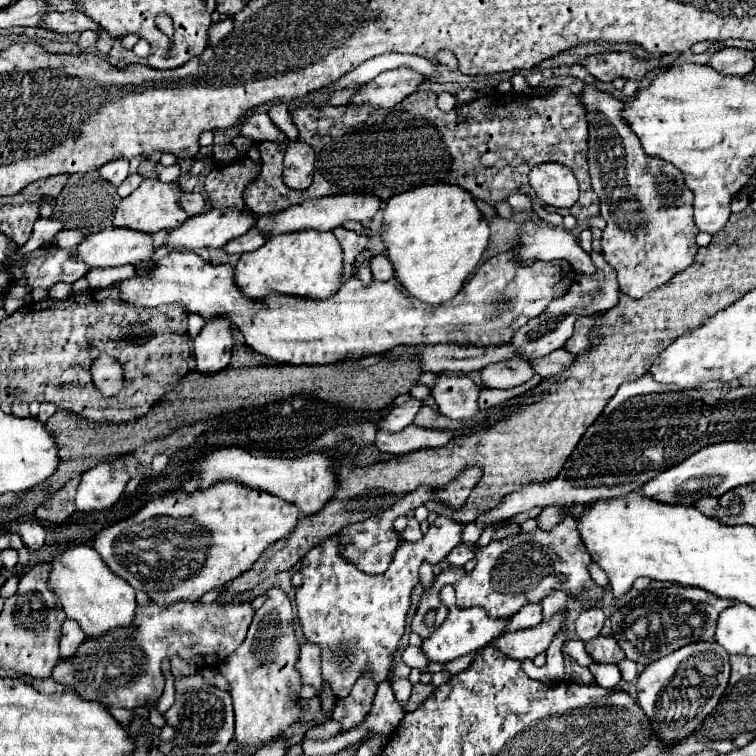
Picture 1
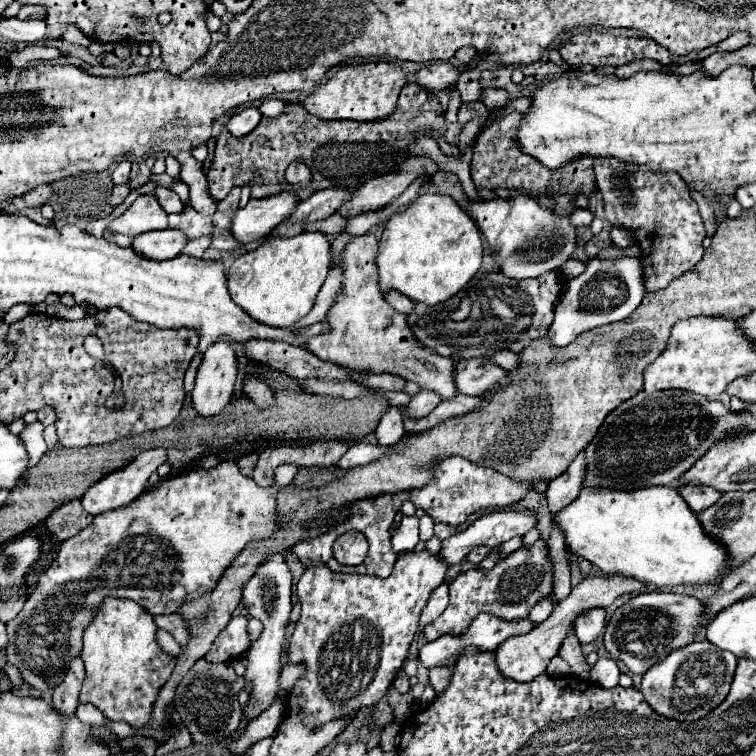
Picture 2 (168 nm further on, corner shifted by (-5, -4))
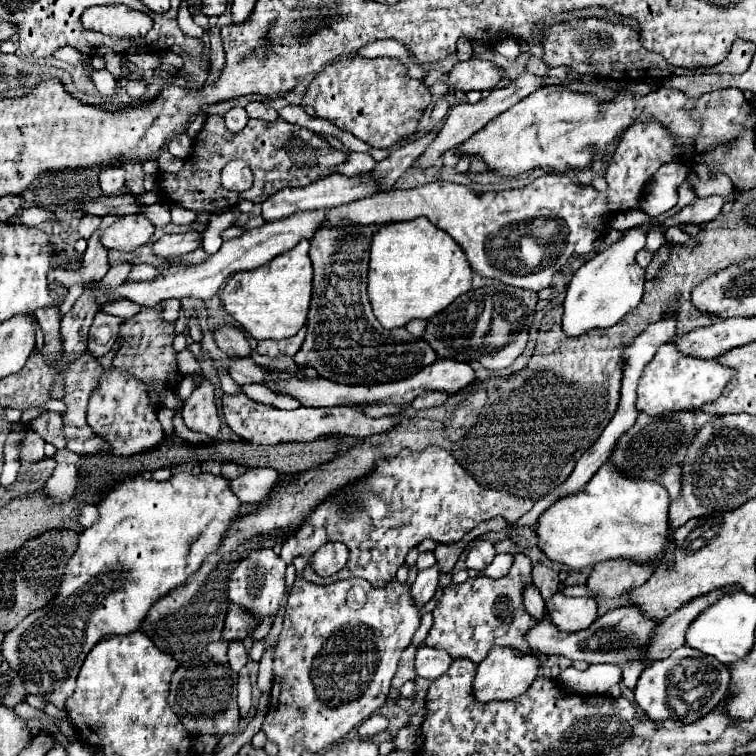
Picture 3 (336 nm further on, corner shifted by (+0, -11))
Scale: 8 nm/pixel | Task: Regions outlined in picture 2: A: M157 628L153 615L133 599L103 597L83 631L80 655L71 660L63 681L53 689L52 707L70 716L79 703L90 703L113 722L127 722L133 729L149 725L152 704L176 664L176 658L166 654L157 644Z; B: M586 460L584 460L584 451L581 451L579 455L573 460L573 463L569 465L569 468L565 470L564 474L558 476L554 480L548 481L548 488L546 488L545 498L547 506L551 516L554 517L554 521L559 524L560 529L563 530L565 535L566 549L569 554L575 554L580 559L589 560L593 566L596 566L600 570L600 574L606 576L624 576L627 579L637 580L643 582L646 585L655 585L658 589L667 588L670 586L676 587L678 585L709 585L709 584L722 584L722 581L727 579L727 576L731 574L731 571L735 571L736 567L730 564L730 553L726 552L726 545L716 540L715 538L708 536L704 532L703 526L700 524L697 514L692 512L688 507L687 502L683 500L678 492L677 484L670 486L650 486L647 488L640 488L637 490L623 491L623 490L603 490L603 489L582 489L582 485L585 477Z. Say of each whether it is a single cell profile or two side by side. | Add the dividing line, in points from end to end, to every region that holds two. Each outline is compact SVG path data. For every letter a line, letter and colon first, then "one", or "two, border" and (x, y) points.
A: two, border (80, 654), (84, 666), (84, 676), (78, 696), (80, 702)
B: two, border (582, 489), (568, 504), (554, 517)

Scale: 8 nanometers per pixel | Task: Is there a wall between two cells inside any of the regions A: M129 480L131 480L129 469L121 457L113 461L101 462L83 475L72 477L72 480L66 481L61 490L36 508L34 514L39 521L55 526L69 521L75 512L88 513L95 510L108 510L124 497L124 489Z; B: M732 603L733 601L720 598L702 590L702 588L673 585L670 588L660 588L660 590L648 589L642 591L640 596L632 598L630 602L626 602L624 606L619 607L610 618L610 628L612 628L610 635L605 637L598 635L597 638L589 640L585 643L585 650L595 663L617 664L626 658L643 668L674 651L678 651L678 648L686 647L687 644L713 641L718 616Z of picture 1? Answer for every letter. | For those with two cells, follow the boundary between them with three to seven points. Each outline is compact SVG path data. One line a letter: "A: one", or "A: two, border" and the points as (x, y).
A: two, border (81, 475), (74, 495), (76, 511)
B: two, border (608, 635), (621, 649), (625, 657)

